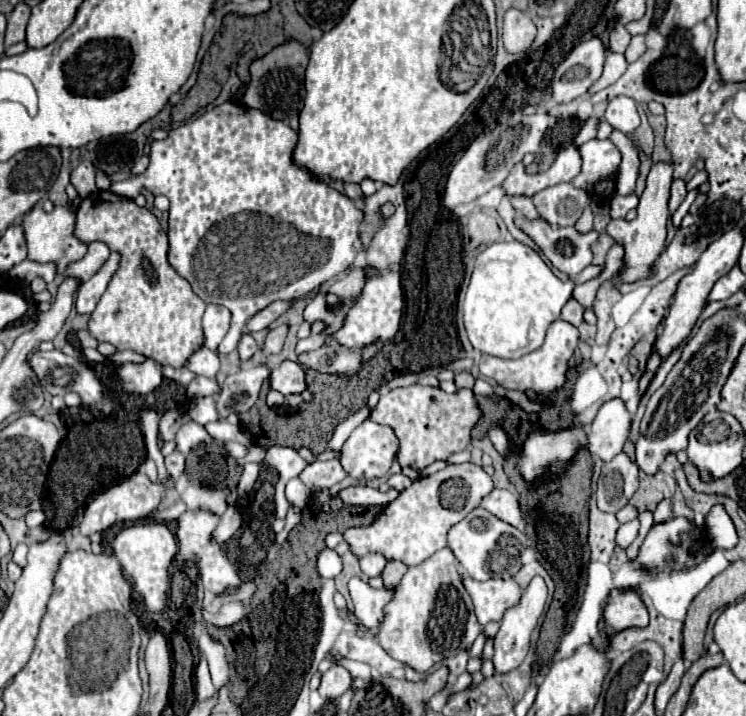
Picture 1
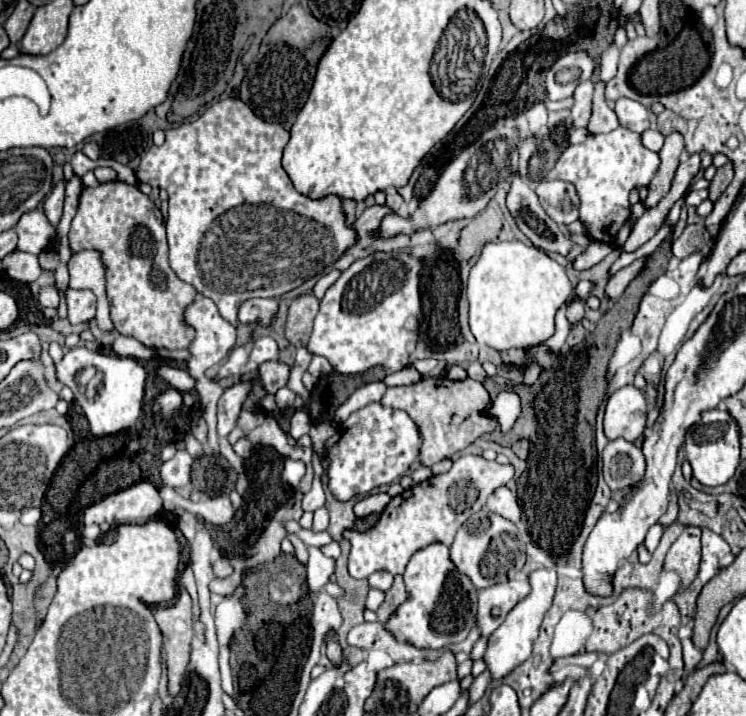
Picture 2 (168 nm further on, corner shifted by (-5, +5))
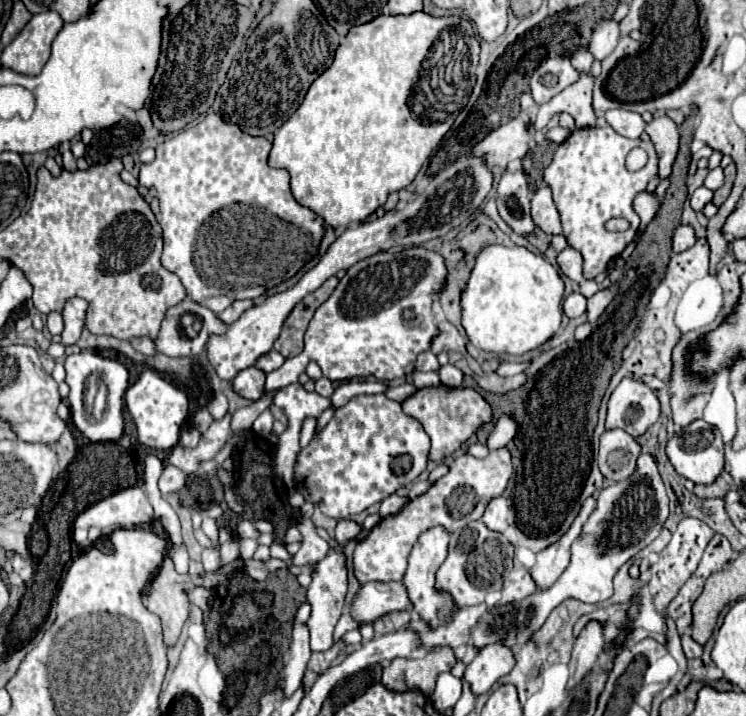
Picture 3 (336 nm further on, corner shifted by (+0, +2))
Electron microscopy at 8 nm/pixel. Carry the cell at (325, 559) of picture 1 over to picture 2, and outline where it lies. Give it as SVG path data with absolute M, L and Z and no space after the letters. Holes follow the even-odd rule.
M308 548L308 552L310 552L310 566L306 564L306 568L308 568L308 586L310 586L310 594L314 594L334 574L336 560L324 556L320 552L320 548Z

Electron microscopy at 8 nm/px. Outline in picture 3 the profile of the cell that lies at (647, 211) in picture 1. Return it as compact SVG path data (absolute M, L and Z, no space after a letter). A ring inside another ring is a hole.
M661 115L661 117L655 117L647 125L645 131L657 149L659 175L661 175L661 179L665 179L671 175L671 167L673 167L673 161L679 151L679 129L667 115Z

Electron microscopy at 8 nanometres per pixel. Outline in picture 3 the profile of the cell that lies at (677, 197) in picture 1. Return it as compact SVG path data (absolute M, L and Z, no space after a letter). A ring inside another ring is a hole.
M699 187L699 189L689 197L691 207L693 207L695 211L701 211L701 209L711 201L711 199L713 199L713 191L707 189L707 187Z

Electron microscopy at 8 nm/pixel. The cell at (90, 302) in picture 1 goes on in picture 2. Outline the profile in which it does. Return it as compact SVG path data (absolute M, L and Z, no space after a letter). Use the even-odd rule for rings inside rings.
M70 290L66 292L68 320L72 324L86 324L96 314L96 296L92 290Z

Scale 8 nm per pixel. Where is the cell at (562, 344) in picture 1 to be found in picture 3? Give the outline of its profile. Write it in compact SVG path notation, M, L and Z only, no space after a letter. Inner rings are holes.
M571 293L563 301L563 311L567 317L581 317L587 309L587 299L581 293Z

